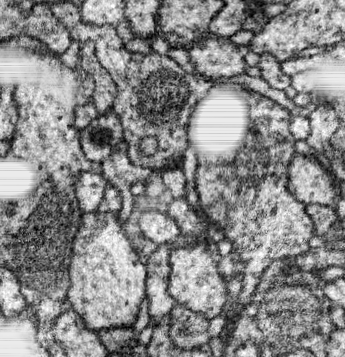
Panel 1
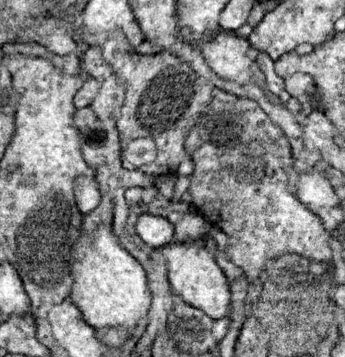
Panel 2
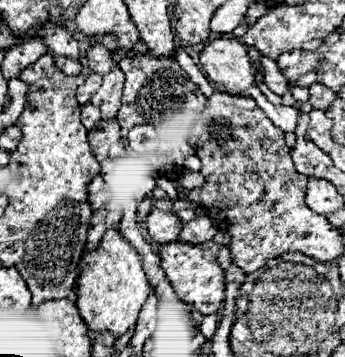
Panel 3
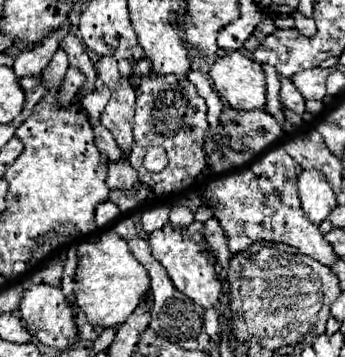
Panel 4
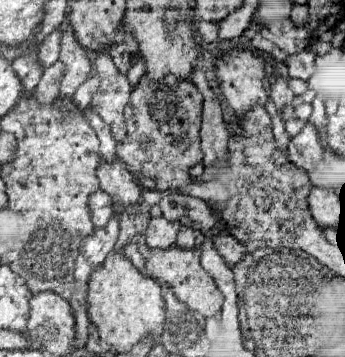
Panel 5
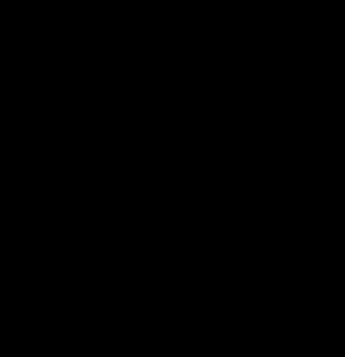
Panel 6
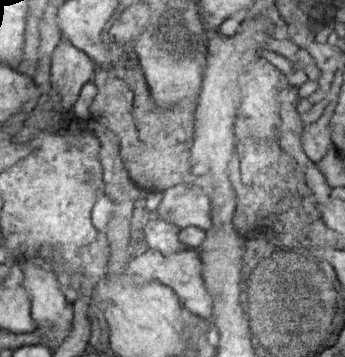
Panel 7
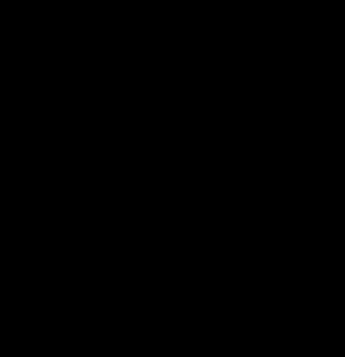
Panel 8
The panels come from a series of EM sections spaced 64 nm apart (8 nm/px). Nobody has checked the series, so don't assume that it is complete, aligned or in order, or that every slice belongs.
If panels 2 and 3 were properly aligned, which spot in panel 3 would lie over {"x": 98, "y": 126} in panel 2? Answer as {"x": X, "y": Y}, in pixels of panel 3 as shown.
{"x": 100, "y": 117}

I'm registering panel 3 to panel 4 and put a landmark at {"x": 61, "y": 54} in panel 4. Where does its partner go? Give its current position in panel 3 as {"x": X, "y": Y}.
{"x": 52, "y": 50}

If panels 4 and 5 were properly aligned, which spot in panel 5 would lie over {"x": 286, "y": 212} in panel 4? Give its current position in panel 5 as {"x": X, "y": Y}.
{"x": 294, "y": 219}

